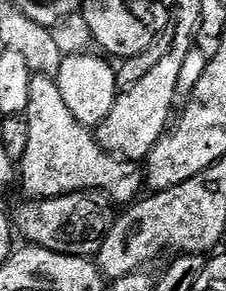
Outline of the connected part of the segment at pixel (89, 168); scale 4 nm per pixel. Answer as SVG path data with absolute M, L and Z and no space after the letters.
M34 75L24 117L27 121L27 153L23 153L19 160L19 183L25 186L25 191L29 194L26 196L33 199L51 199L55 195L70 195L72 191L104 191L114 204L129 205L142 194L142 168L134 160L113 155L97 144L96 134L75 121L71 109L67 109L54 76Z

